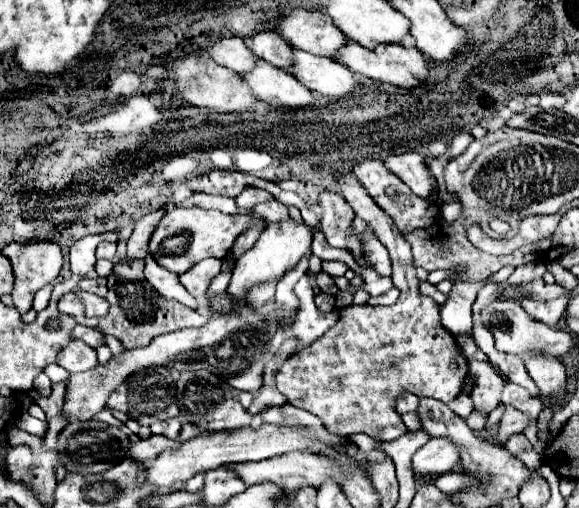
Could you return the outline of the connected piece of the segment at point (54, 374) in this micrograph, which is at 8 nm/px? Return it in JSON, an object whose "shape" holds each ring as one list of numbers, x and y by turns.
{"shape":[[49,364,43,372,51,378,53,384,57,384,57,382,65,382,65,380,71,376,71,374,69,374,65,368,61,368,59,364]]}

